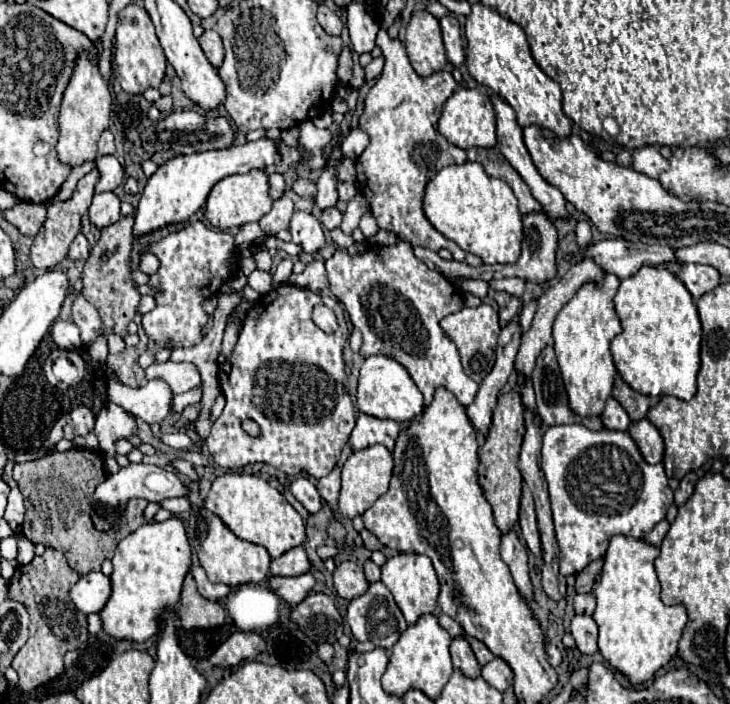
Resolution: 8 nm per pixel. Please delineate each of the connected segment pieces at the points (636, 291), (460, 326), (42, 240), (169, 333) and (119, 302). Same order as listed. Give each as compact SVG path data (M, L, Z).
M642 267L632 277L622 279L614 295L614 309L622 333L612 341L612 357L622 379L644 395L674 395L690 401L700 369L702 325L686 285L666 267Z
M480 303L478 307L462 307L458 313L444 317L440 321L440 327L456 343L460 359L462 359L464 373L470 379L474 379L476 383L480 383L490 373L490 369L494 367L494 361L496 361L494 347L496 347L496 339L498 339L498 333L500 333L498 313L486 303Z
M92 169L88 175L84 175L80 181L78 181L78 187L76 191L72 193L72 197L68 201L62 201L62 203L52 203L48 207L48 215L46 215L46 221L42 225L42 229L36 233L34 237L34 243L30 247L30 261L36 269L54 269L68 253L68 247L72 243L72 239L78 235L78 231L81 228L82 215L88 211L90 207L90 201L92 201L92 195L94 195L94 185L98 183L100 179L100 171L98 169Z
M194 221L174 233L168 233L158 243L146 245L144 251L156 255L160 261L158 271L148 275L148 285L156 289L156 307L142 315L140 325L144 333L150 341L154 341L160 347L196 345L198 341L202 341L202 327L210 319L210 315L204 309L204 301L214 297L220 291L220 287L226 285L232 279L232 275L240 271L234 235L210 229L202 221Z
M134 215L122 217L114 225L108 225L102 229L100 241L92 247L90 257L84 263L82 271L82 295L98 309L102 317L102 329L90 345L88 353L92 357L94 365L104 365L106 355L108 355L108 345L106 345L106 335L108 333L118 333L126 335L126 325L134 319L136 315L136 305L140 301L140 293L136 291L136 283L130 279L130 249L132 249L132 225L134 225Z

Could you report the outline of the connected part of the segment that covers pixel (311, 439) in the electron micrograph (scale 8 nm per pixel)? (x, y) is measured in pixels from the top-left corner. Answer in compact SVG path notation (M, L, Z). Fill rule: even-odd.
M280 285L272 297L260 297L254 307L248 311L246 321L242 323L238 343L230 357L230 375L220 375L220 387L226 397L226 407L222 415L214 421L214 427L206 439L206 447L212 453L214 461L224 469L240 469L248 463L270 463L276 469L296 475L306 471L310 477L320 479L334 469L342 449L348 441L350 431L354 429L354 405L344 385L344 359L342 349L348 337L348 327L344 319L342 305L326 295L314 293L310 289L300 289L296 285ZM314 303L328 305L338 317L338 331L324 333L312 321ZM244 419L254 419L262 433L260 437L250 437L242 431L240 423Z

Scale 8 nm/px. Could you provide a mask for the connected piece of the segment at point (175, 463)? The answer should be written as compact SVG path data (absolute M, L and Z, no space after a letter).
M172 459L172 467L176 467L180 473L184 473L184 475L188 475L190 479L196 479L198 481L198 475L196 475L196 471L194 471L194 467L186 461L186 459Z

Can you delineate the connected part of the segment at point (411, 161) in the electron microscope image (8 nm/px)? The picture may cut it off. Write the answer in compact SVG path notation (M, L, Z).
M382 27L378 31L376 45L382 49L384 69L376 83L370 87L364 101L364 113L358 121L358 127L370 139L364 153L356 159L358 189L368 199L380 229L430 251L444 247L452 253L454 261L464 263L464 251L454 241L438 233L422 211L426 183L446 165L466 163L468 159L464 149L448 143L438 131L442 105L458 85L448 71L438 71L428 77L416 75L408 61L404 43L400 39L392 39Z

